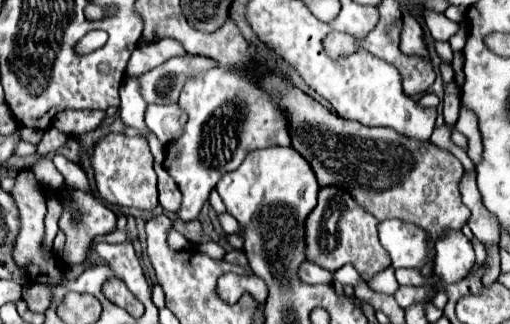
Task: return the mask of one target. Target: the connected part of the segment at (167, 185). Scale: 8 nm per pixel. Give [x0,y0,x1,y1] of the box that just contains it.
[155,164,181,212]

